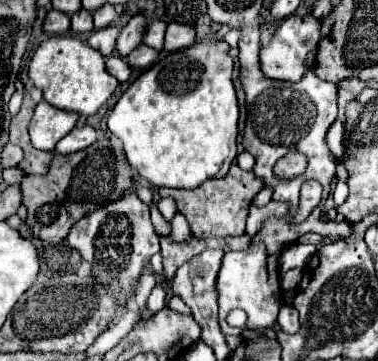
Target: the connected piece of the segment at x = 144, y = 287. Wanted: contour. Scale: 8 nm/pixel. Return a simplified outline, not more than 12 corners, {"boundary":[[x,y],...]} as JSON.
{"boundary":[[144,273],[136,287],[136,301],[142,317],[154,315],[146,305],[156,277]]}

